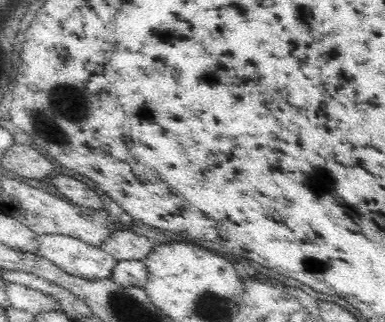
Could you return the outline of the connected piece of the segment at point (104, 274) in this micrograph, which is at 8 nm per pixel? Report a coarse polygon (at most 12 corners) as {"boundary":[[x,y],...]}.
{"boundary":[[39,235],[39,255],[87,280],[110,278],[116,259],[66,235]]}

